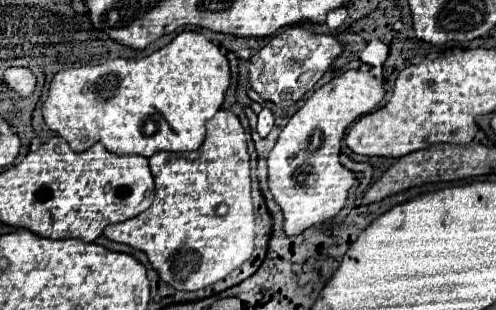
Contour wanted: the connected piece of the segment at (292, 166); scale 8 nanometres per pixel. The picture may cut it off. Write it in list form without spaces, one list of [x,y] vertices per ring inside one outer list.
[[[345,71],[319,87],[305,105],[283,127],[275,147],[269,153],[269,189],[285,215],[285,233],[289,237],[335,217],[353,187],[355,175],[339,161],[345,129],[359,117],[371,113],[385,97],[383,87],[369,71]]]

